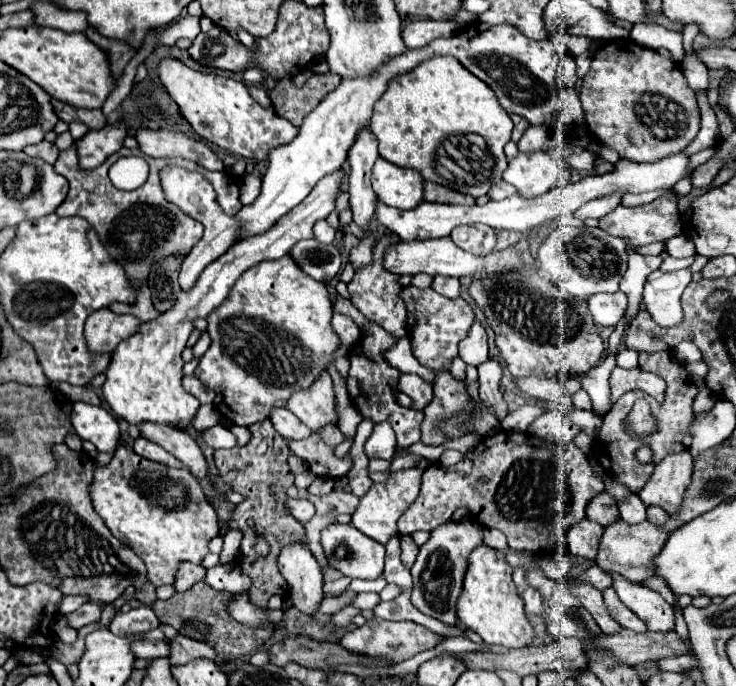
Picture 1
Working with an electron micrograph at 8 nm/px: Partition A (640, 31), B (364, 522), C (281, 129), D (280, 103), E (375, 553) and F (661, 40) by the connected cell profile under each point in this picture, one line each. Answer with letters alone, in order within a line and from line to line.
A F
B
C
D
E

